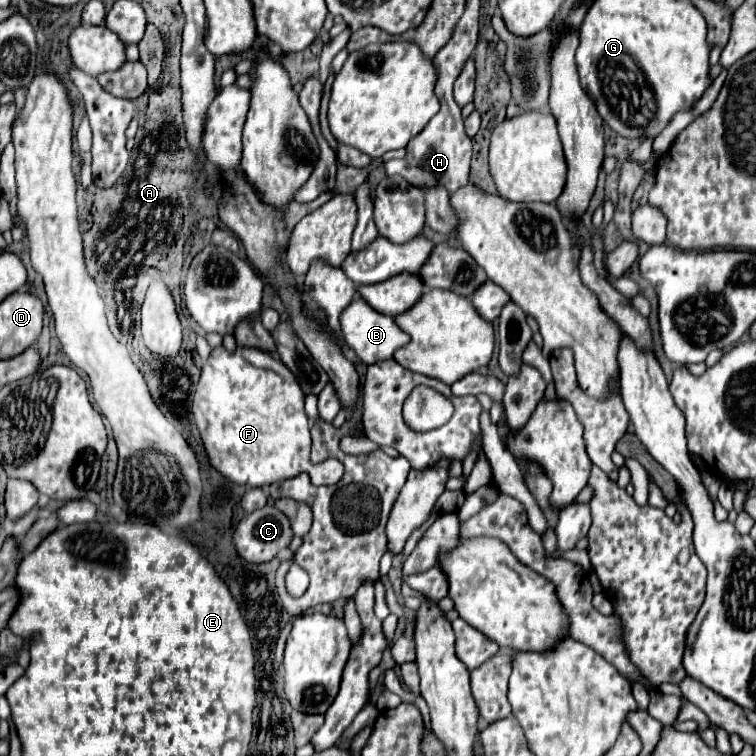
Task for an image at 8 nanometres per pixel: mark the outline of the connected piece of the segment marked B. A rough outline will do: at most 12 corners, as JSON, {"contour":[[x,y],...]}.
{"contour":[[360,297],[340,315],[346,343],[366,365],[410,341],[394,317]]}

